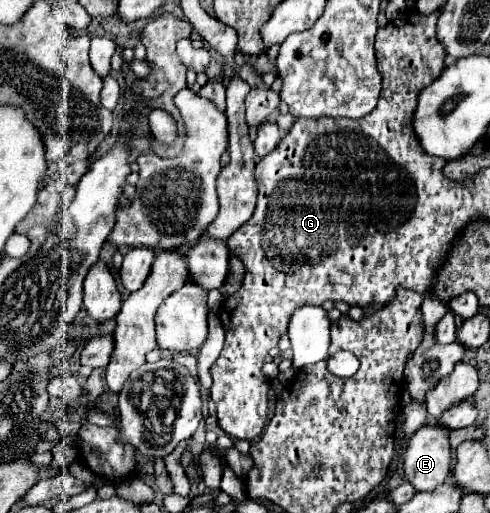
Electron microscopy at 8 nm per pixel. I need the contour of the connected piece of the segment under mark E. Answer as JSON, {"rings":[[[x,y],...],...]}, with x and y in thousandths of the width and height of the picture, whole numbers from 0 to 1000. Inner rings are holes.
{"rings":[[[865,828],[833,860],[824,930],[853,957],[882,957],[918,926],[918,840],[906,828]]]}

